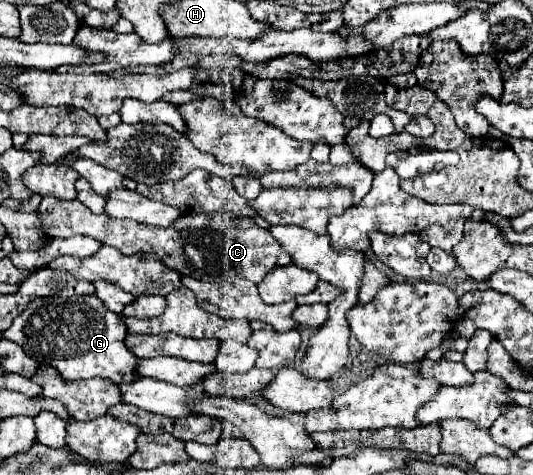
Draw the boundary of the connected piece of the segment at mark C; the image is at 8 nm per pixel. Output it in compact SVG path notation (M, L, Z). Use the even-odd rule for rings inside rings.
M43 197L39 205L41 227L49 237L73 237L89 235L103 245L115 247L125 255L135 255L141 251L153 251L169 269L181 275L203 279L211 283L221 283L233 277L245 277L259 283L269 271L281 265L291 265L291 255L267 233L267 229L257 227L249 217L231 217L229 213L199 213L181 215L167 229L141 225L129 219L113 219L107 215L95 215L81 201L63 201L57 197ZM187 247L187 255L185 255Z

